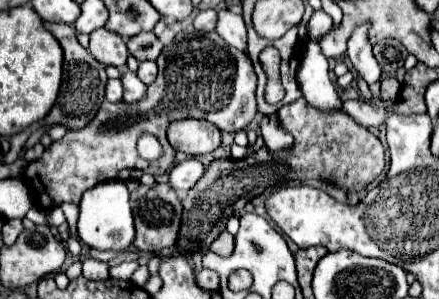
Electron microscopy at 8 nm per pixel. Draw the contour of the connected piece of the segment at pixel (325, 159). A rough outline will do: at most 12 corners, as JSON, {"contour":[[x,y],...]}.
{"contour":[[283,106],[293,148],[213,160],[177,246],[209,246],[269,184],[365,190],[383,146],[349,114]]}

